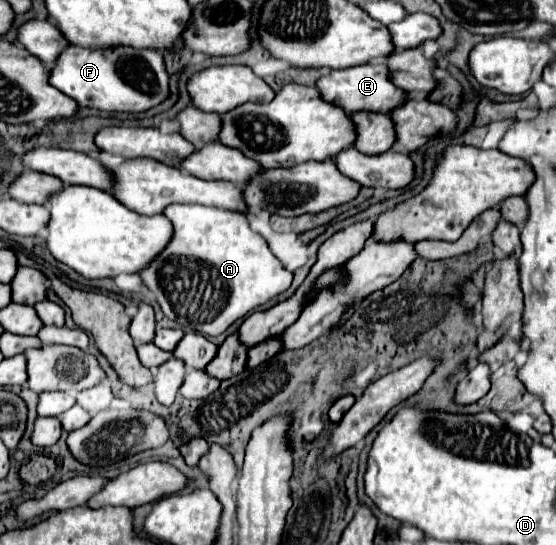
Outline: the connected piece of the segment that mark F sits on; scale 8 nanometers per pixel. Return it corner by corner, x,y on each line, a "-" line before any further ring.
66,46
50,68
48,82
78,102
108,112
142,112
160,104
168,96
168,74
162,54
152,48
110,46
80,48

